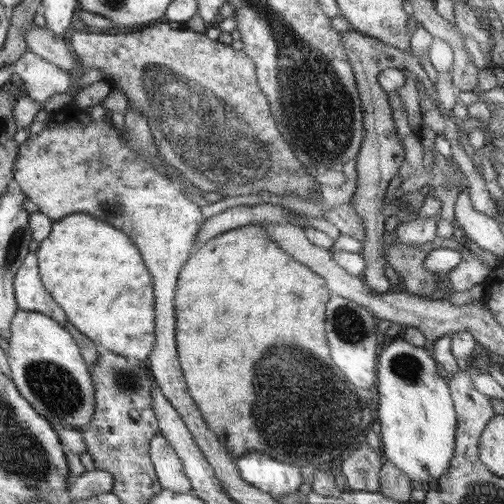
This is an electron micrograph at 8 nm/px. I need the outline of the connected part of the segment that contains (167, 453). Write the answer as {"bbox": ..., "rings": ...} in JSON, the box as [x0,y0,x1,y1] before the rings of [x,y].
{"bbox":[150,432,193,494],"rings":[[[160,432],[152,437],[150,454],[163,489],[180,494],[189,493],[193,489],[178,454]]]}

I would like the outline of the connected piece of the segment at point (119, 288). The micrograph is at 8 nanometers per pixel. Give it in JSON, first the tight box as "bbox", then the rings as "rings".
{"bbox":[35,214,158,362],"rings":[[[72,214],[55,222],[50,236],[40,243],[35,253],[39,257],[39,275],[43,286],[48,286],[49,294],[52,292],[52,298],[60,302],[70,324],[92,339],[101,351],[120,354],[135,362],[151,356],[158,340],[155,334],[152,278],[138,248],[124,232],[88,214]]]}

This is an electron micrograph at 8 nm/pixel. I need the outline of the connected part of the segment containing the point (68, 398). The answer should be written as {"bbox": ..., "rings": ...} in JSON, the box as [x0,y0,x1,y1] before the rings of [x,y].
{"bbox":[5,308,95,429],"rings":[[[19,308],[12,317],[10,334],[5,355],[20,394],[51,423],[71,429],[88,425],[95,416],[94,385],[90,364],[83,358],[75,337],[54,318]]]}

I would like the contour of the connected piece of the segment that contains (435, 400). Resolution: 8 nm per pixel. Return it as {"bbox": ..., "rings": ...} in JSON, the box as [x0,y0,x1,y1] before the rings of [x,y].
{"bbox":[377,338,457,491],"rings":[[[394,338],[390,341],[387,341],[382,354],[380,354],[379,360],[379,385],[377,387],[379,394],[379,405],[378,405],[378,420],[381,425],[381,431],[379,438],[382,441],[381,452],[385,455],[386,460],[396,464],[400,470],[404,471],[404,474],[408,474],[413,488],[424,488],[428,491],[430,488],[430,482],[436,482],[440,476],[446,474],[448,468],[450,468],[450,460],[452,460],[452,454],[454,454],[454,444],[455,444],[455,432],[457,426],[457,415],[455,406],[451,397],[451,392],[447,378],[440,376],[438,373],[438,366],[434,357],[432,357],[425,347],[414,346],[406,341],[406,339]]]}

